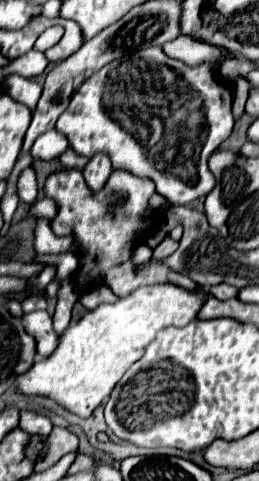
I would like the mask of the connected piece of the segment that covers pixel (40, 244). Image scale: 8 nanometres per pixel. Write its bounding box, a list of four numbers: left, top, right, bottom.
[34,219,75,255]

